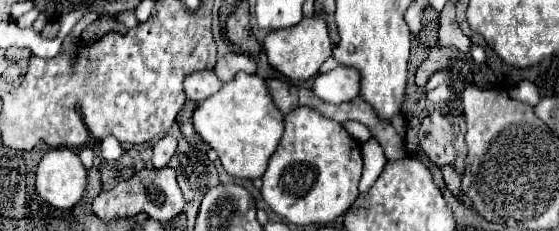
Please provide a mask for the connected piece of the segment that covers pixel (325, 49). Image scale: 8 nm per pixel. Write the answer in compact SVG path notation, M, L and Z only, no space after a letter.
M313 16L303 18L301 24L285 28L285 30L273 30L263 40L267 60L275 72L283 74L289 80L309 80L319 72L319 66L331 56L331 40L327 34L325 16Z

